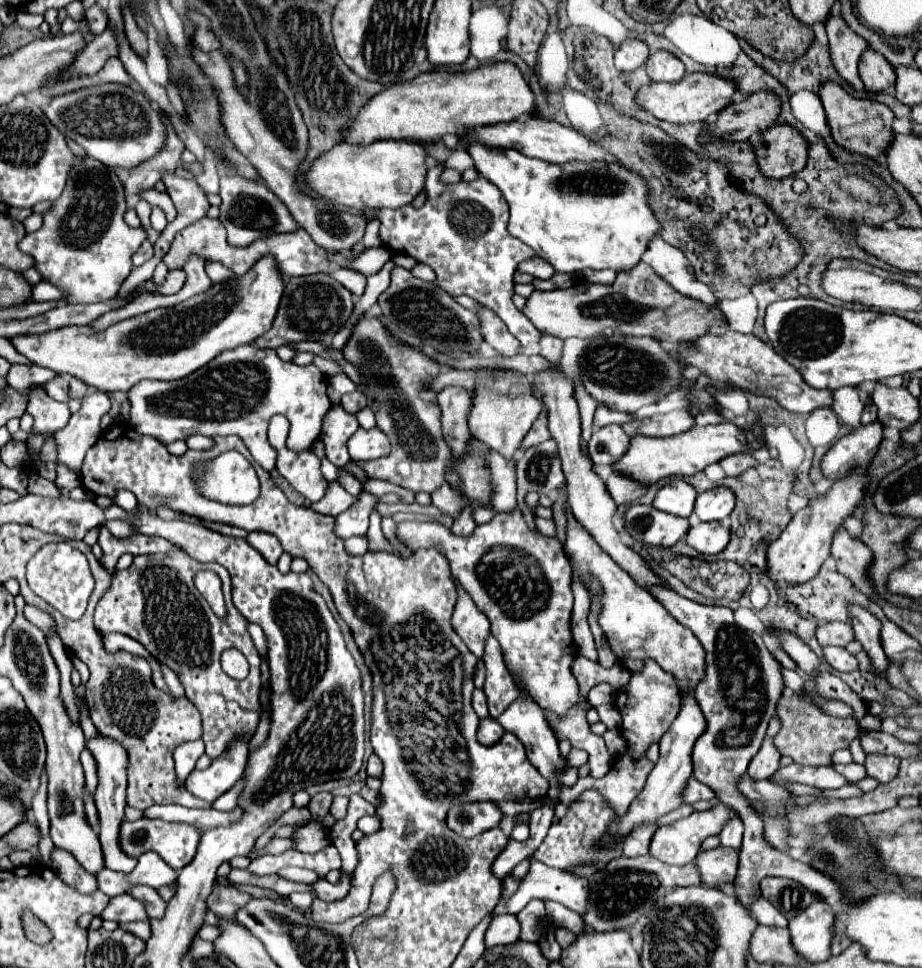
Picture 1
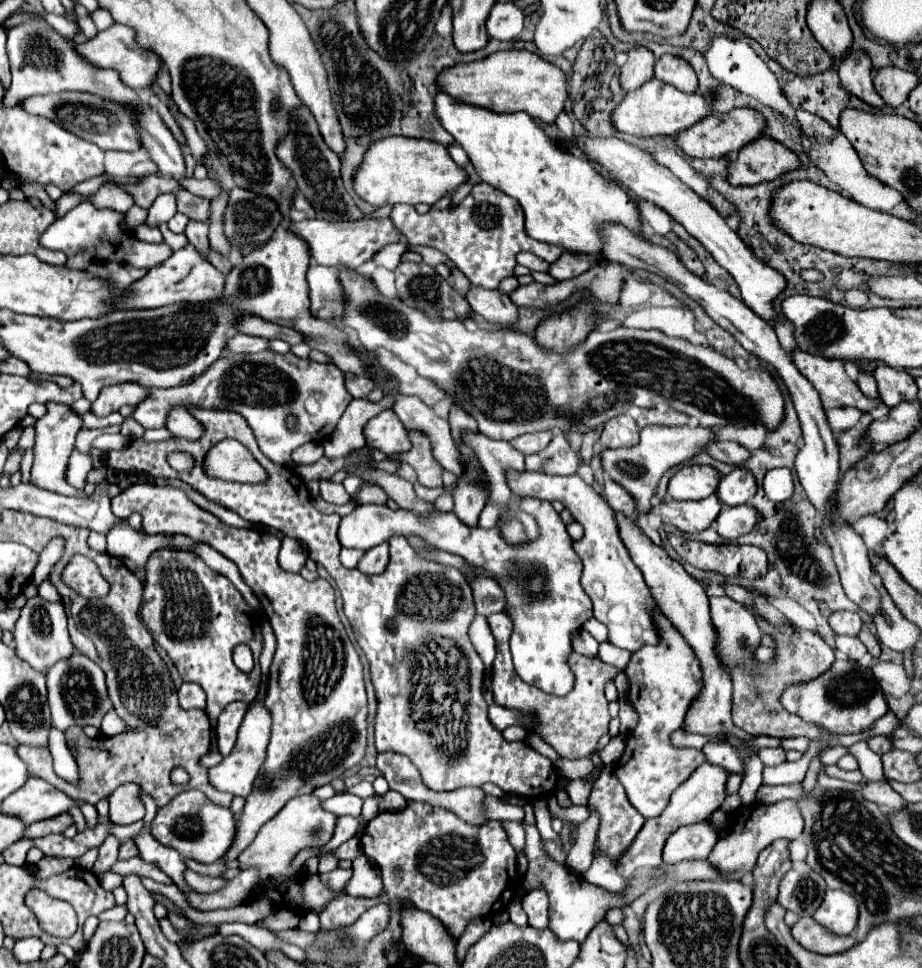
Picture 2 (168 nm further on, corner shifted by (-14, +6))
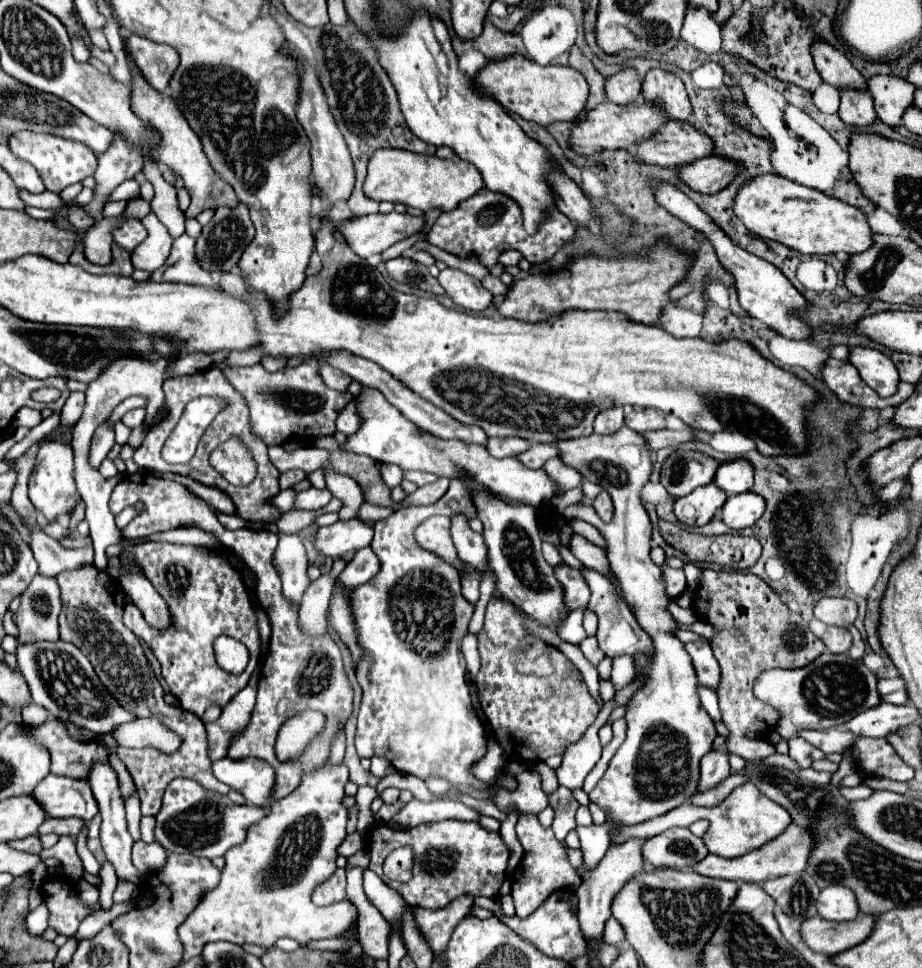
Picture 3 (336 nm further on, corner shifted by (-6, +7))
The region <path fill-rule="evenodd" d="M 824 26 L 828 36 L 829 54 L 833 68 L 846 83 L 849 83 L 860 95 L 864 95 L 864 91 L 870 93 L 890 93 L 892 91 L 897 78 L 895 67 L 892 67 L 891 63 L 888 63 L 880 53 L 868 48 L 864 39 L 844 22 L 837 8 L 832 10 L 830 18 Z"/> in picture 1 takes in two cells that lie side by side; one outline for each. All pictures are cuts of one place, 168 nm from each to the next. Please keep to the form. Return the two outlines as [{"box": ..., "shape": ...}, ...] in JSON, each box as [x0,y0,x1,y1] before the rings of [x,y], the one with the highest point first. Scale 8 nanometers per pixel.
[{"box":[824,8,868,95],"shape":[[[837,8],[832,10],[824,26],[829,41],[830,60],[835,72],[860,95],[864,95],[866,89],[860,80],[858,67],[868,44],[848,27]]]},{"box":[858,48,896,93],"shape":[[[870,48],[862,54],[858,72],[862,84],[870,93],[890,93],[896,84],[895,67],[892,67],[884,56]]]}]

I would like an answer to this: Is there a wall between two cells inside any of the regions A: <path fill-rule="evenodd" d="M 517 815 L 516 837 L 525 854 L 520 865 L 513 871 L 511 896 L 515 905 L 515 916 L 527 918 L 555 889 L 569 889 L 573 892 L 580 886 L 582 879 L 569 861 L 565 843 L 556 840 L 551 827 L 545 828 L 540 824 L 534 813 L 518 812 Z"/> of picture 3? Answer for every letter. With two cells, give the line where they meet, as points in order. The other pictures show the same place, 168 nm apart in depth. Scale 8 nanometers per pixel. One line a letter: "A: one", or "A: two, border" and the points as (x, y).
A: one

